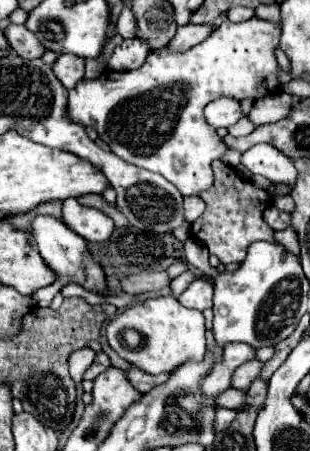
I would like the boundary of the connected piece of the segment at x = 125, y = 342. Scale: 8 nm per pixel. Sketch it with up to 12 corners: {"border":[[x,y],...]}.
{"border":[[148,298],[106,326],[132,366],[172,372],[206,356],[202,312]]}

